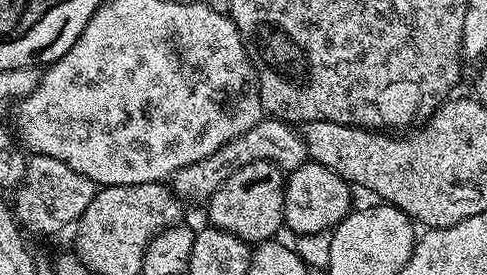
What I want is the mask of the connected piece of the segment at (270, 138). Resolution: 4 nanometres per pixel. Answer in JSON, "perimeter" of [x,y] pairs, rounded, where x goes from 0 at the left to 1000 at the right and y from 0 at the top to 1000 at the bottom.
{"perimeter":[[[540,425],[538,440],[524,451],[515,473],[501,480],[501,495],[462,516],[444,553],[435,553],[435,567],[361,622],[353,651],[353,687],[368,724],[384,738],[386,731],[421,738],[456,680],[460,655],[476,640],[476,625],[526,582],[565,589],[587,625],[616,611],[632,582],[618,484],[598,447],[579,444],[573,429]]]}

